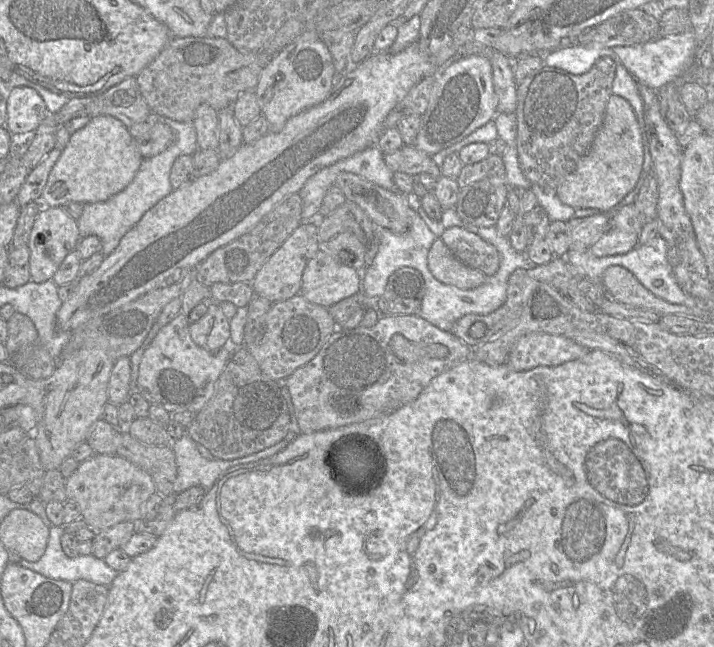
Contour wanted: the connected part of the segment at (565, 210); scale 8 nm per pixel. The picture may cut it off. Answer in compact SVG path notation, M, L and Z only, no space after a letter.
M532 185L532 189L537 197L538 205L545 209L551 222L556 220L568 221L571 218L587 217L600 212L590 208L575 209L564 204L558 198L556 189L545 189L539 185Z

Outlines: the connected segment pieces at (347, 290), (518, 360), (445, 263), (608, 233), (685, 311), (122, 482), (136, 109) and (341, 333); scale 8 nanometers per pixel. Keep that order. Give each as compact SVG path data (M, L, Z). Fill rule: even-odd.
M321 247L304 268L300 294L328 308L361 291L362 271L339 263Z
M529 333L511 350L506 365L513 371L554 367L584 357L589 349L562 335Z
M437 238L428 253L428 267L440 282L459 289L473 289L483 284L487 276L457 259L441 238Z
M634 203L612 215L605 230L588 250L597 257L625 254L638 245L643 217Z
M621 266L608 267L602 276L602 285L609 296L628 306L649 310L658 316L678 314L693 316L692 309L682 304L672 304L656 297L636 277Z
M95 453L90 458L82 461L79 463L76 470L65 480L65 489L67 494L67 500L75 501L81 510L81 517L86 522L87 526L92 529L94 532L100 532L102 530L105 530L107 528L110 528L120 522L137 522L142 519L143 517L143 506L145 502L148 500L148 498L156 492L155 484L152 480L152 478L141 468L130 462L129 460L125 459L124 457L121 457L117 454L97 454Z
M127 77L104 93L95 95L90 106L90 117L113 116L129 128L143 120L151 110L143 98L136 77Z
M381 315L377 323L371 327L337 327L318 353L308 363L297 368L286 381L300 431L310 434L387 415L415 400L435 377L471 357L472 349L461 339L451 331L434 326L419 315ZM395 334L401 334L413 342L441 344L446 348L446 354L441 358L405 364L391 350L390 340Z

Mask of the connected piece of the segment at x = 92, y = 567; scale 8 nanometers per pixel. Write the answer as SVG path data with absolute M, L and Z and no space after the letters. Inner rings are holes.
M50 526L47 547L42 557L36 562L22 559L19 564L48 578L70 583L83 579L109 587L118 572L92 554L68 557L61 546L63 533L61 526Z

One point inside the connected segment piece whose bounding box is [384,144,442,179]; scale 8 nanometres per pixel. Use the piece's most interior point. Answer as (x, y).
(407, 159)

